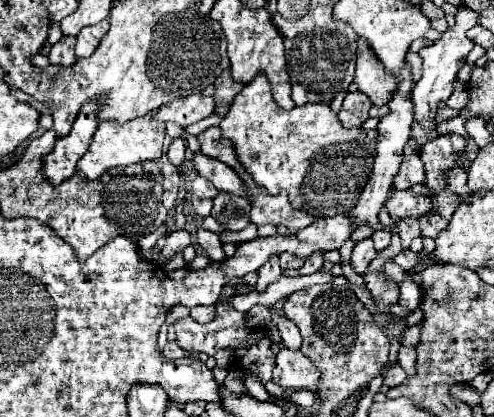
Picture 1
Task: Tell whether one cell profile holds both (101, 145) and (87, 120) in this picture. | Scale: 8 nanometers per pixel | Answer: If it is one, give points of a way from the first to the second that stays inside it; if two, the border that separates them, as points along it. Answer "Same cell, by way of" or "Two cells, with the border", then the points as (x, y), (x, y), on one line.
Two cells, with the border (76, 171), (80, 158), (86, 154), (92, 143), (93, 135), (99, 126), (99, 121)

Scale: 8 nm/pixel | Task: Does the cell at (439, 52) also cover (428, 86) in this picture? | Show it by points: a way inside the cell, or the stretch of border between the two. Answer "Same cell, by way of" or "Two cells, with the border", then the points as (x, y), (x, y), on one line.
Same cell, by way of (436, 69)

